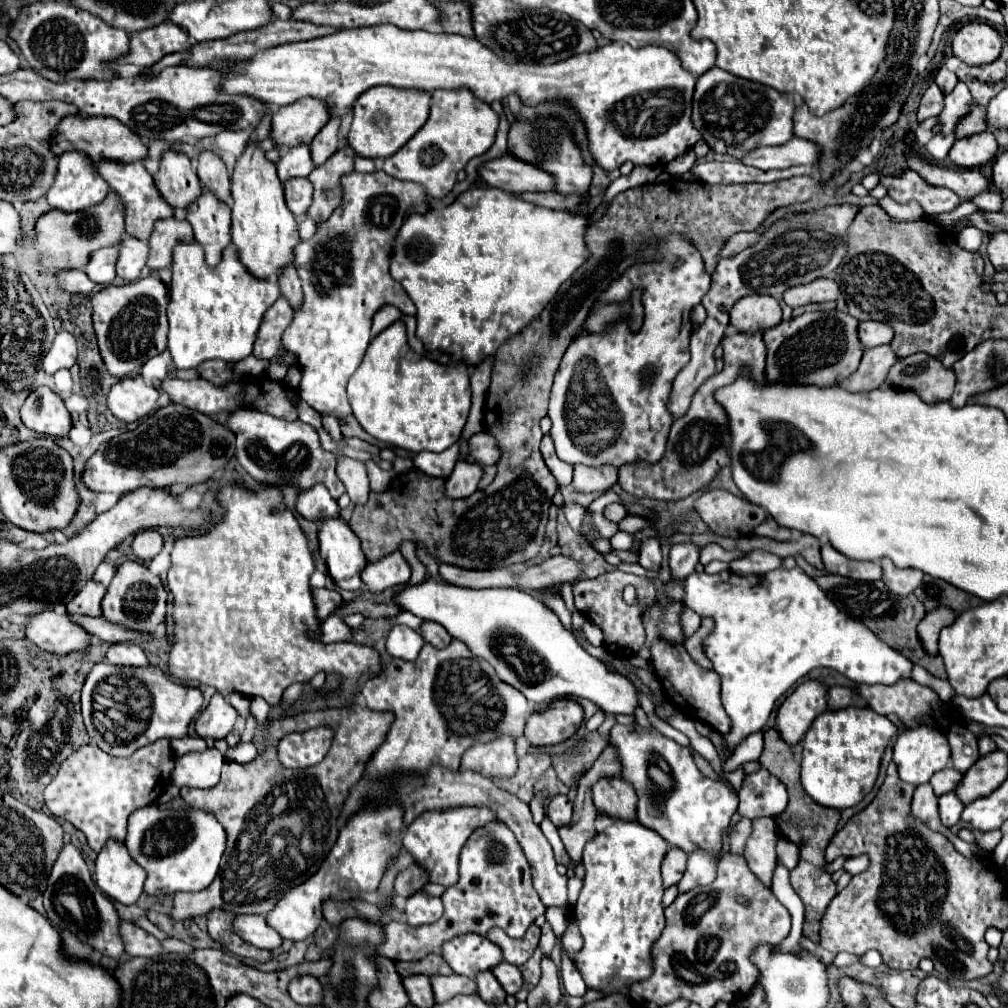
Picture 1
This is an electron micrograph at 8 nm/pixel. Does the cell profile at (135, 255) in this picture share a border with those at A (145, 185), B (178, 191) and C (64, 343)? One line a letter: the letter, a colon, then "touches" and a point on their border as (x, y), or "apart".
A: touches (136, 237)
B: apart
C: apart

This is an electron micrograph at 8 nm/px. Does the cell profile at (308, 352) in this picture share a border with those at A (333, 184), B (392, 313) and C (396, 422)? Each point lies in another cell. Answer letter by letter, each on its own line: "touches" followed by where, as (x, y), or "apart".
A: touches (340, 195)
B: touches (378, 310)
C: touches (351, 377)

